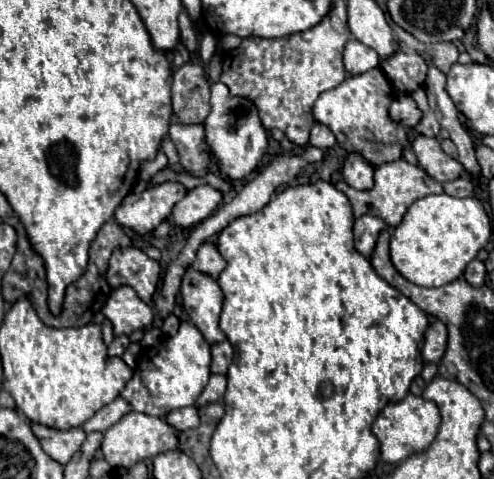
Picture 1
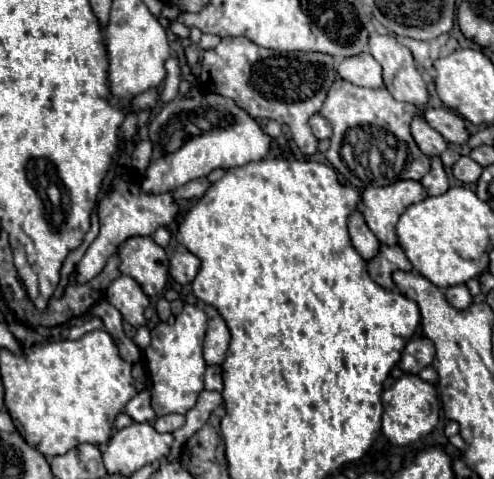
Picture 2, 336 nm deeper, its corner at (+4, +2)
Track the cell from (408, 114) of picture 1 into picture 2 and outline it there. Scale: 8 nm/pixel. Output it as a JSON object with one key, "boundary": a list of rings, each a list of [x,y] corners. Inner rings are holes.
{"boundary":[[[429,108],[423,114],[425,122],[435,128],[449,144],[465,144],[469,138],[469,132],[465,128],[463,118],[459,118],[455,112],[445,108]]]}

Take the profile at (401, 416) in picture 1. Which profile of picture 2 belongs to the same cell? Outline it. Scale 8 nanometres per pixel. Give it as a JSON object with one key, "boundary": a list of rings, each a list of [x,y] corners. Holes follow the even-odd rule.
{"boundary":[[[405,374],[393,388],[383,392],[383,434],[395,446],[407,446],[427,436],[439,420],[439,398],[433,384],[419,380],[415,374]]]}

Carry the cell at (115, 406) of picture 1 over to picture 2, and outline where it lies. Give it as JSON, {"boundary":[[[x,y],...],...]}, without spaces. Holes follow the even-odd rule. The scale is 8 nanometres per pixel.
{"boundary":[[[141,390],[137,392],[123,408],[123,412],[127,416],[131,416],[135,422],[149,422],[151,418],[155,418],[153,410],[151,410],[151,394],[149,390]]]}

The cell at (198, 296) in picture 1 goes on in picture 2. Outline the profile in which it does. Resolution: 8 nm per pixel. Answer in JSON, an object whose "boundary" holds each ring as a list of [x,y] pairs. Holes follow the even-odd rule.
{"boundary":[[[203,306],[203,310],[209,316],[209,330],[205,336],[203,358],[207,364],[223,364],[227,348],[229,348],[229,340],[231,340],[229,328],[213,306]]]}

